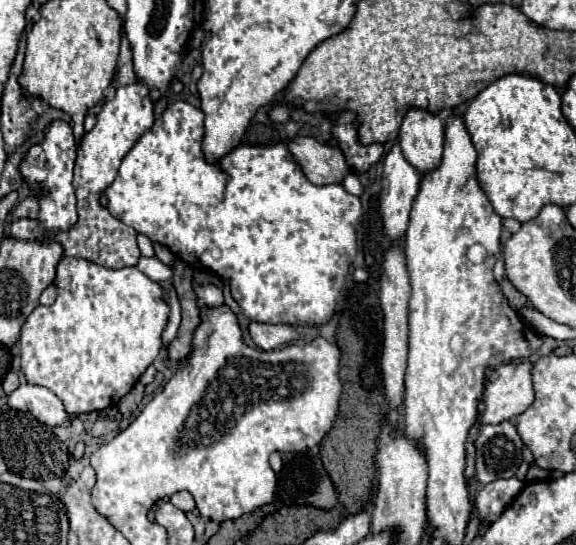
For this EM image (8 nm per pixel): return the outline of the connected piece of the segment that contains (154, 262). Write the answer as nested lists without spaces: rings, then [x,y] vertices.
[[[142,256],[140,262],[138,262],[138,270],[144,272],[148,278],[152,278],[156,282],[166,282],[166,280],[172,278],[172,268],[166,266],[166,264],[162,264],[156,256],[154,258]]]

